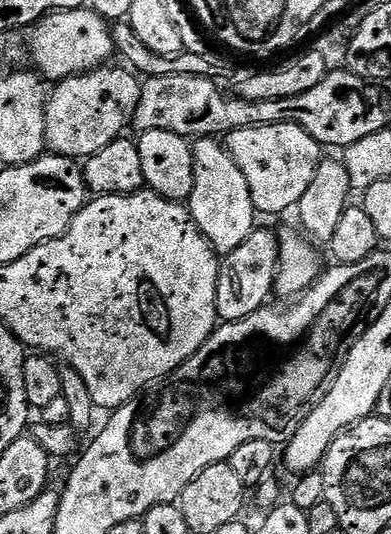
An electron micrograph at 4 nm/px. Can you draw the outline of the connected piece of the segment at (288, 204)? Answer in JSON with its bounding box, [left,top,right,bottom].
[225,124,321,215]

